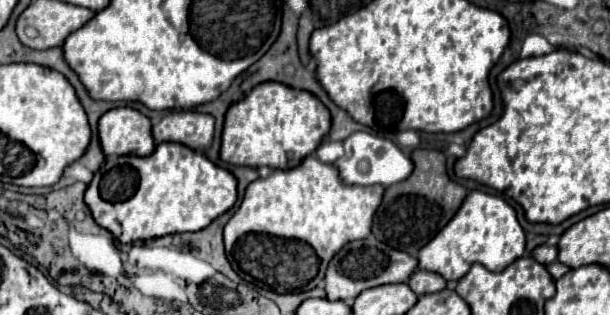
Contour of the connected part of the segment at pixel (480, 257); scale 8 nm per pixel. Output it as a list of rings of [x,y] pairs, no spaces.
[[[471,191],[461,203],[455,217],[437,233],[417,255],[419,269],[439,273],[443,279],[461,279],[473,263],[485,265],[489,271],[501,271],[517,257],[525,255],[525,233],[511,205],[501,197]]]

